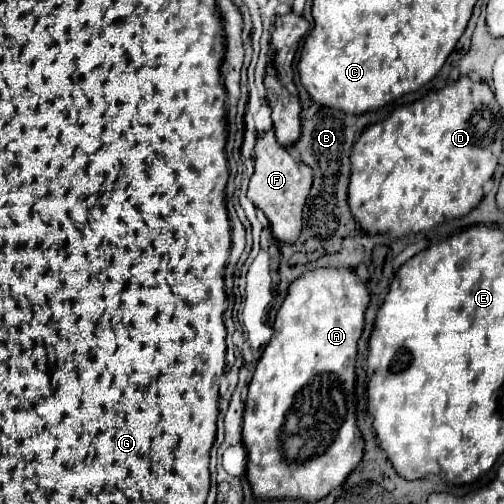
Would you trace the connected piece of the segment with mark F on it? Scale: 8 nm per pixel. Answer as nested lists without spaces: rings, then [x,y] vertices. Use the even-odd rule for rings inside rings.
[[[269,131],[257,139],[255,145],[255,173],[249,181],[247,197],[265,213],[269,219],[269,229],[275,241],[279,243],[295,243],[303,231],[303,207],[309,197],[309,189],[313,185],[311,169],[305,163],[297,163],[285,147],[281,147],[275,139],[275,133]]]

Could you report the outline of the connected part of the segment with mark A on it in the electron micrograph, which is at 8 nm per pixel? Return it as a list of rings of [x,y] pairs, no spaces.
[[[317,267],[311,271],[305,271],[301,277],[297,277],[287,291],[287,297],[283,305],[277,311],[275,323],[273,323],[273,337],[265,345],[259,365],[255,369],[255,375],[249,383],[249,395],[245,401],[245,415],[243,415],[243,445],[247,449],[247,479],[251,483],[253,495],[259,499],[283,499],[283,497],[303,497],[307,501],[317,501],[319,497],[325,497],[331,493],[331,489],[339,487],[345,477],[359,465],[365,449],[365,439],[357,427],[357,415],[355,415],[355,357],[357,357],[357,341],[363,333],[363,317],[369,307],[371,293],[369,285],[365,281],[359,281],[353,269],[347,267]]]

